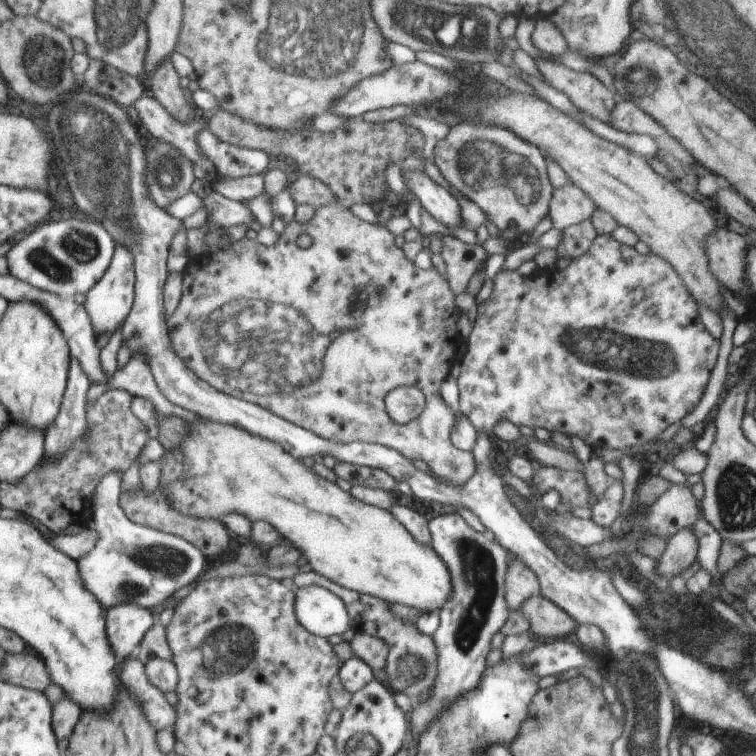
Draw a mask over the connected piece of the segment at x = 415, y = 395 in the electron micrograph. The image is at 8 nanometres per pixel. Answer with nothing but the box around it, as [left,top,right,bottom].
[385,385,425,424]

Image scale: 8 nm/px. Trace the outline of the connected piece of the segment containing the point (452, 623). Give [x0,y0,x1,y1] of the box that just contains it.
[411,514,509,738]

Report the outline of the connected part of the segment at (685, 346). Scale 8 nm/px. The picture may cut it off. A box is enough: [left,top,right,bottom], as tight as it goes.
[458,234,719,450]

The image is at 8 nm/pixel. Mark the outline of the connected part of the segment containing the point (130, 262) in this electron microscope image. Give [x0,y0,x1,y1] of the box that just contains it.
[84,241,136,336]

